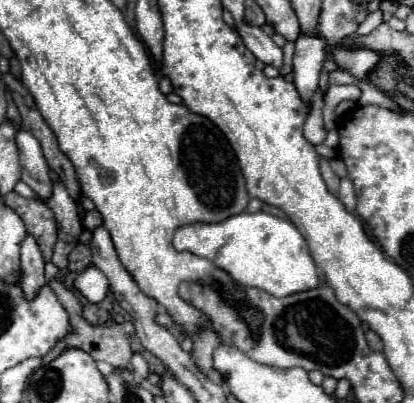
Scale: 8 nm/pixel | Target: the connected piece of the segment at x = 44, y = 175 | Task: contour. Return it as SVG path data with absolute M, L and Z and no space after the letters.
M18 130L16 144L22 164L22 182L26 182L36 192L38 200L46 202L52 196L52 180L38 140L28 130Z

